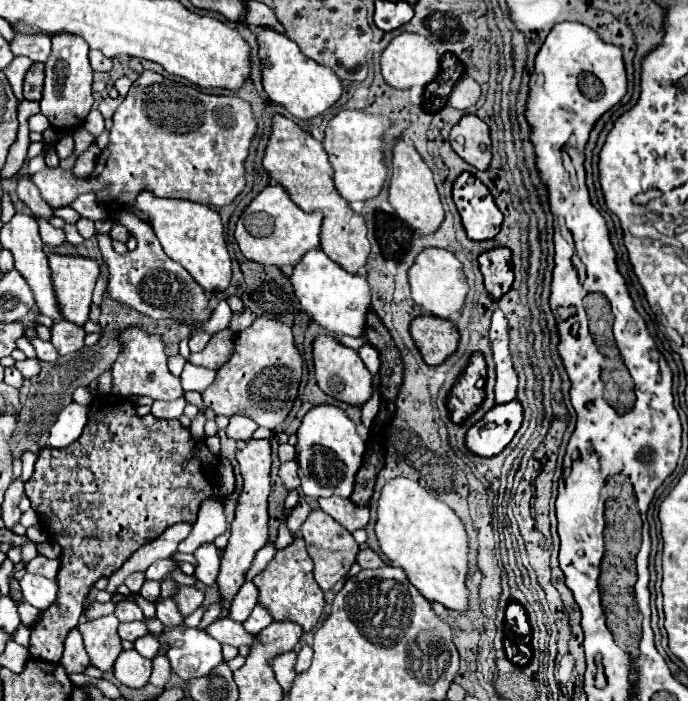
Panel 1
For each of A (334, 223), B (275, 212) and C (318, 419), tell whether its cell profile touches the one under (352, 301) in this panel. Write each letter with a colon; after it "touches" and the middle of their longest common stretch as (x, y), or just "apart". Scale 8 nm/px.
A: touches (336, 262)
B: touches (302, 256)
C: apart

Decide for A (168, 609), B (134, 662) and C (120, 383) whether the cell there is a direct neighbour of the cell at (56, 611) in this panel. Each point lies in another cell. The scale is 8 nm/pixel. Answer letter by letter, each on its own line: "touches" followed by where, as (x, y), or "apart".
A: apart
B: apart
C: touches (120, 395)

